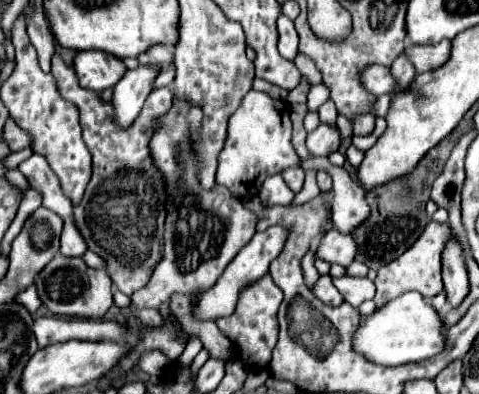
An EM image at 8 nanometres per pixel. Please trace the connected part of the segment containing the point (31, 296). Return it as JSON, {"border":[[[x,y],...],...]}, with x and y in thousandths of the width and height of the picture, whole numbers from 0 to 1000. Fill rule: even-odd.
{"border":[[[73,728],[52,734],[52,739],[35,754],[35,764],[40,764],[44,774],[56,774],[56,784],[65,784],[65,794],[73,794],[77,784],[86,779],[86,759],[81,759],[81,749],[77,739],[73,739]]]}

